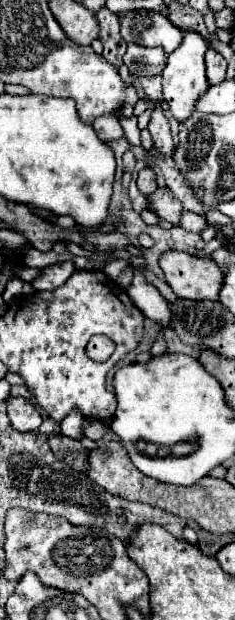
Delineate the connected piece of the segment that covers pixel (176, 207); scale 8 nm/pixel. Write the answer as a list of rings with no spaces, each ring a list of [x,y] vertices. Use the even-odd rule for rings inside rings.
[[[157,190],[151,198],[147,198],[151,208],[161,216],[165,218],[167,222],[171,222],[173,226],[179,226],[181,224],[181,214],[183,214],[183,202],[175,200],[173,192],[171,190]]]

